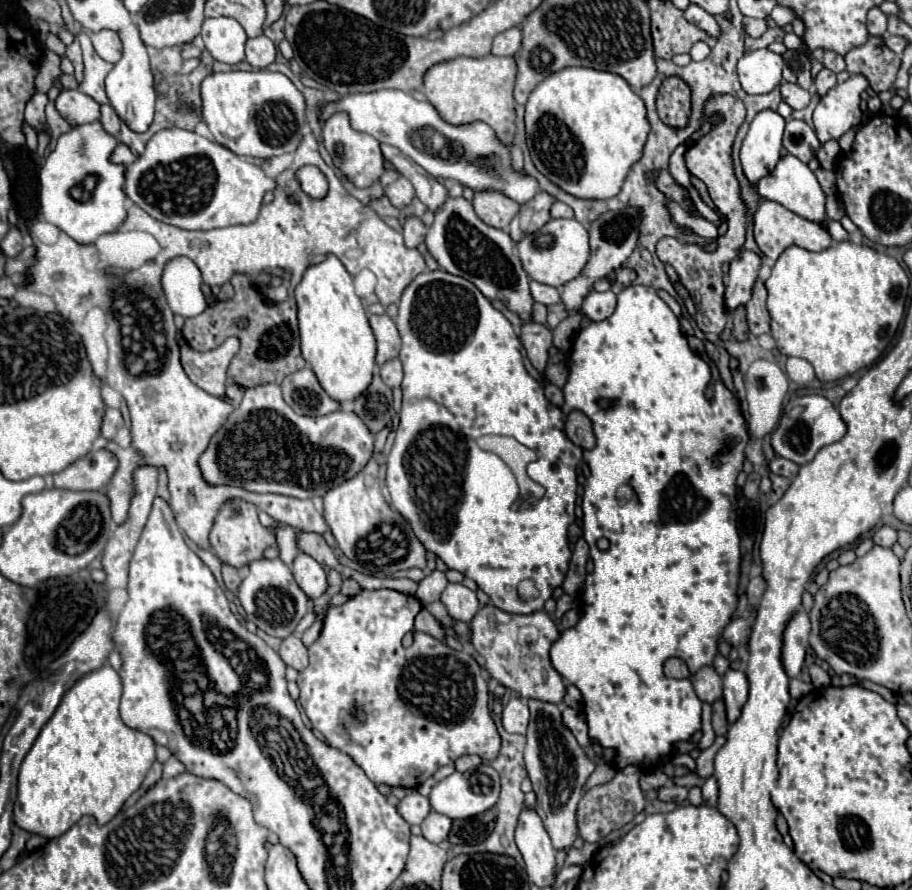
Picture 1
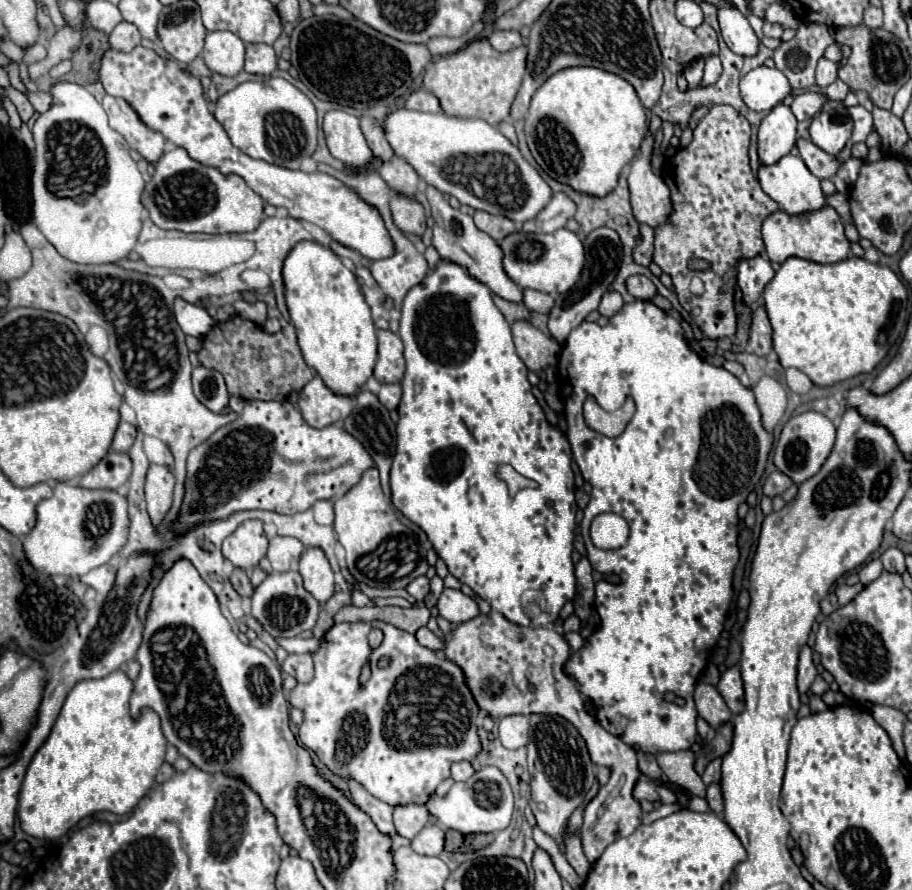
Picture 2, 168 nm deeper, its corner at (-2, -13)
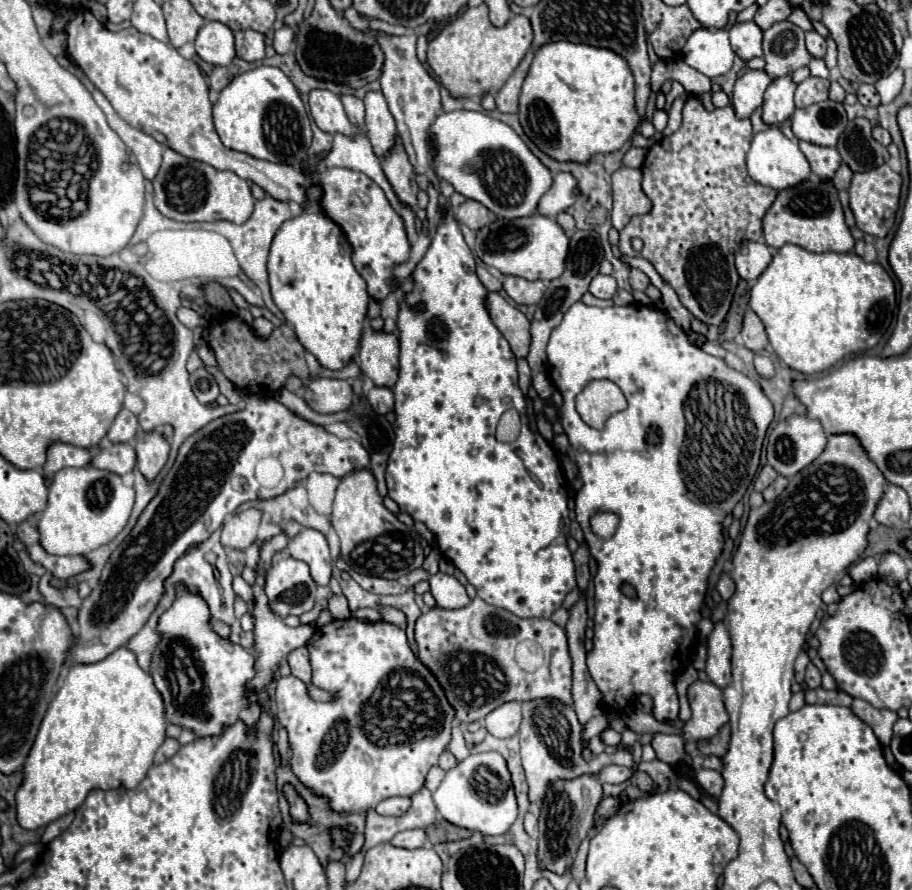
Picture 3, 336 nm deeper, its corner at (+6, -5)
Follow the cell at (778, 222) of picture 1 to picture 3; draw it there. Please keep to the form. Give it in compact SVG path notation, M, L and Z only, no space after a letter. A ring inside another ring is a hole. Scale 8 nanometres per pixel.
M805 180L795 188L781 190L763 218L765 244L781 248L783 244L795 244L809 252L851 252L853 236L843 220L843 208L837 198L837 190L831 182Z

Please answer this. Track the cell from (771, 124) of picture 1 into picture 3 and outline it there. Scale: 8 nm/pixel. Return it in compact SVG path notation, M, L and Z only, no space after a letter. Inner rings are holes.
M783 76L777 78L765 92L763 98L763 122L767 126L777 126L781 122L785 122L793 112L795 112L795 104L793 104L793 92L795 92L795 84L791 80L791 76Z

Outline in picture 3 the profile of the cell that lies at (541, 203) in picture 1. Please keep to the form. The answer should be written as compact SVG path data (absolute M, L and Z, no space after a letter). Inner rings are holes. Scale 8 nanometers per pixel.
M561 172L553 178L553 186L549 188L549 192L541 196L537 212L543 216L555 218L559 212L565 212L575 202L577 194L579 190L577 190L575 178L567 172Z

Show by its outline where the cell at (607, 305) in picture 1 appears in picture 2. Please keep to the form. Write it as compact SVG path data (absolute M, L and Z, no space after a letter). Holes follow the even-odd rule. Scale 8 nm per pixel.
M611 290L611 292L605 292L605 296L601 298L601 304L599 304L599 312L607 318L611 318L615 312L619 312L619 308L623 306L623 298L619 292Z

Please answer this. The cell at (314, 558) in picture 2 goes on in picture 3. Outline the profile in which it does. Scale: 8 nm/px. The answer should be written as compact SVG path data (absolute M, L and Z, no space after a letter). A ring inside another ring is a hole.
M305 528L289 540L289 552L295 560L303 560L309 566L311 578L317 586L327 586L331 580L333 558L327 540L321 532Z

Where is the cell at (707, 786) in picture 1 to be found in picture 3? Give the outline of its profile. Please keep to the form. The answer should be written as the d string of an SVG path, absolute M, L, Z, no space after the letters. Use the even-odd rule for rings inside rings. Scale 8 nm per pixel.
M699 768L699 770L695 770L695 780L703 788L703 792L713 796L713 798L717 798L721 794L721 790L723 790L723 778L715 770Z

